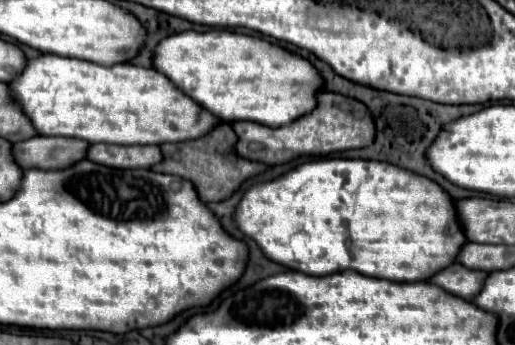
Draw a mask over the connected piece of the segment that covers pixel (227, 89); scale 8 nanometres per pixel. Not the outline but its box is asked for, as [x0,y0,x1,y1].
[153,29,325,127]

